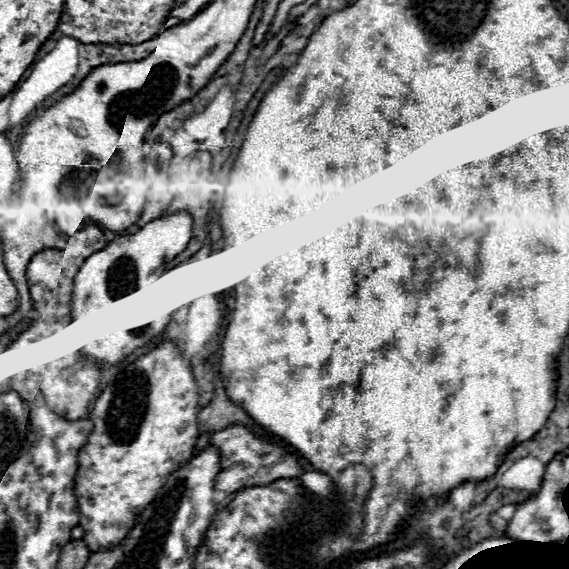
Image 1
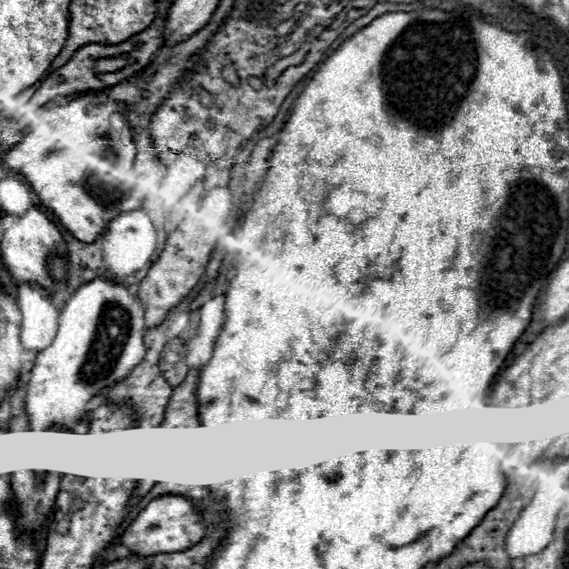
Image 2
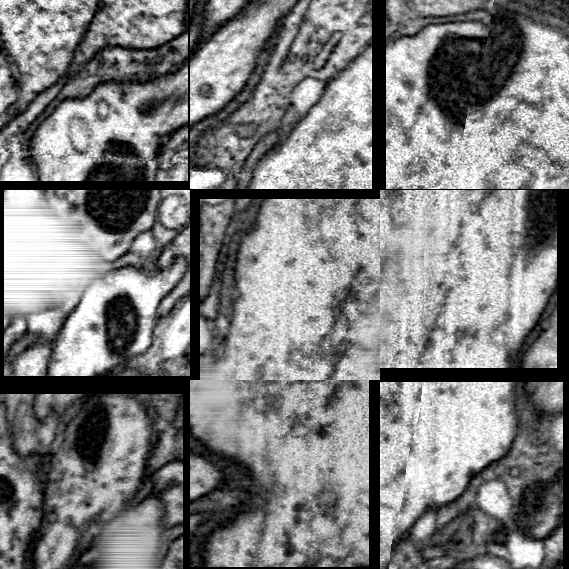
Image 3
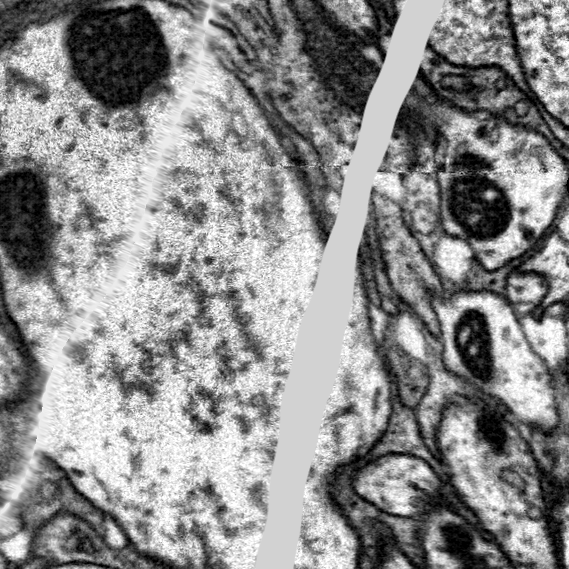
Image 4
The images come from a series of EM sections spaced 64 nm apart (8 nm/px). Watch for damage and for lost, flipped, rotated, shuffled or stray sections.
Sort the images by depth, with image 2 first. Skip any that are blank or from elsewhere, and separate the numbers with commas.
2, 4, 3, 1

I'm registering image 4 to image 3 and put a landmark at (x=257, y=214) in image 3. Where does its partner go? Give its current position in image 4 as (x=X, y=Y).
(x=319, y=195)

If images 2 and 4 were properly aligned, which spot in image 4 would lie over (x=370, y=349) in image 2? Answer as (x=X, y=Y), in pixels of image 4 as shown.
(x=177, y=342)

